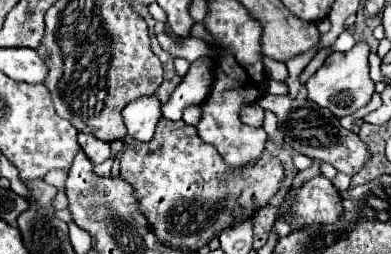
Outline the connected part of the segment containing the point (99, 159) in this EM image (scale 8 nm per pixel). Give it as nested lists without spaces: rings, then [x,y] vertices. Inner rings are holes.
[[[78,134],[78,144],[92,164],[102,164],[104,160],[110,158],[110,146],[100,142],[92,134]]]

